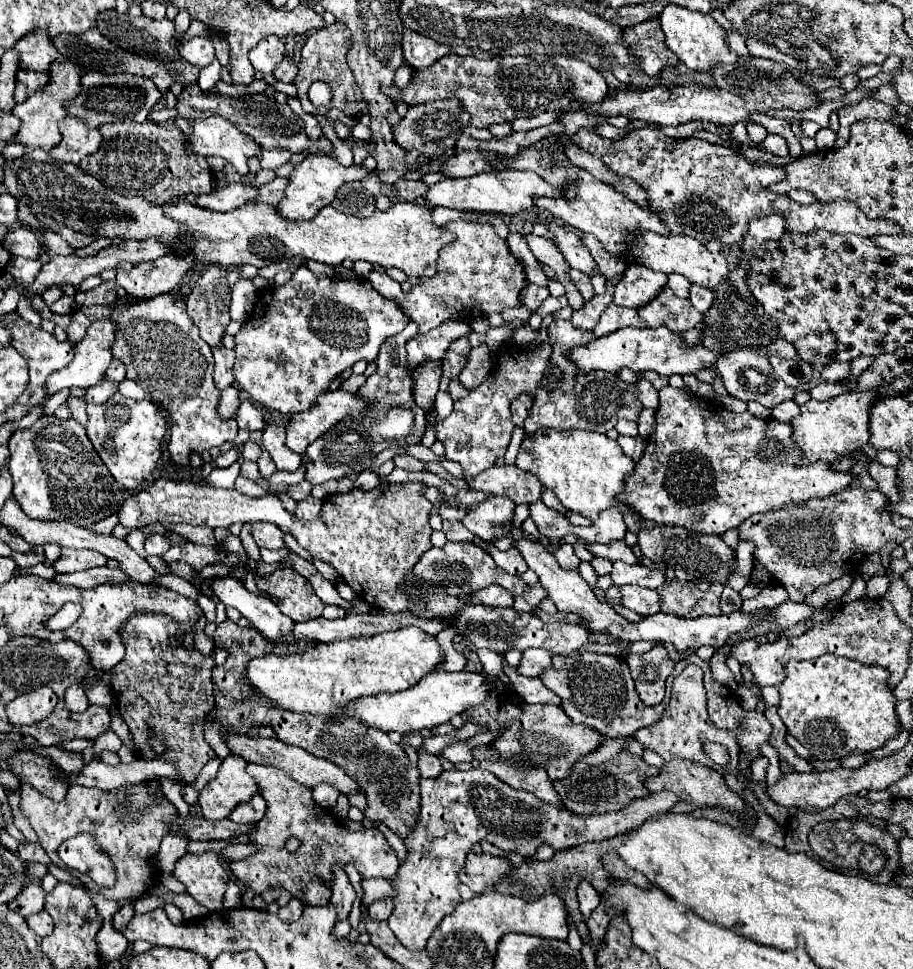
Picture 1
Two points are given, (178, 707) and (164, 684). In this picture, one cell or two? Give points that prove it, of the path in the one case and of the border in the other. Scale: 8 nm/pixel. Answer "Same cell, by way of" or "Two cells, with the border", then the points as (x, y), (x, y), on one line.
Same cell, by way of (167, 711)

